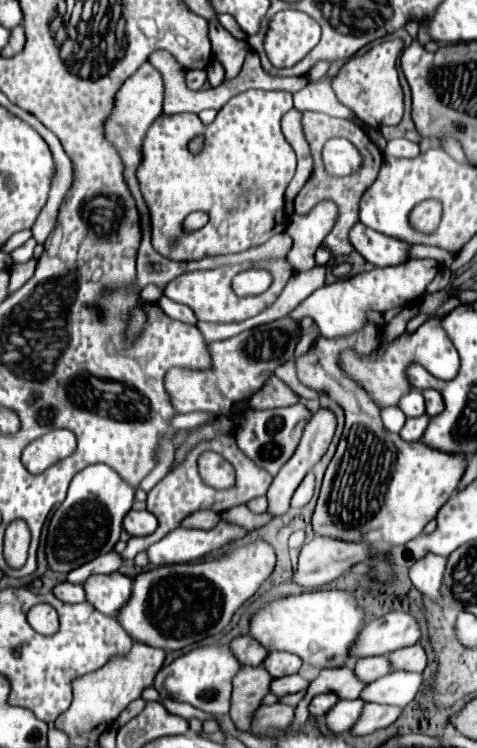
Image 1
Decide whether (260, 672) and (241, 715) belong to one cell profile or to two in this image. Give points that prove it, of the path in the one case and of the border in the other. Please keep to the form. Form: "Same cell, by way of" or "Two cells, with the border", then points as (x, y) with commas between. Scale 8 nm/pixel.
Same cell, by way of (240, 705)

